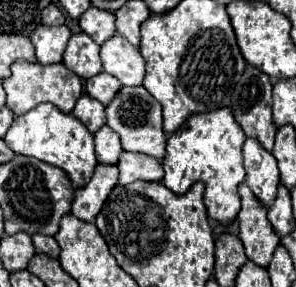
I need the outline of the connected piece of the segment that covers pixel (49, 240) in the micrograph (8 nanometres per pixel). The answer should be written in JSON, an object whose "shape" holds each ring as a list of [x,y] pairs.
{"shape":[[[33,234],[31,236],[33,240],[33,246],[37,252],[43,252],[51,258],[59,258],[59,244],[55,242],[53,236],[45,236],[45,234]]]}

